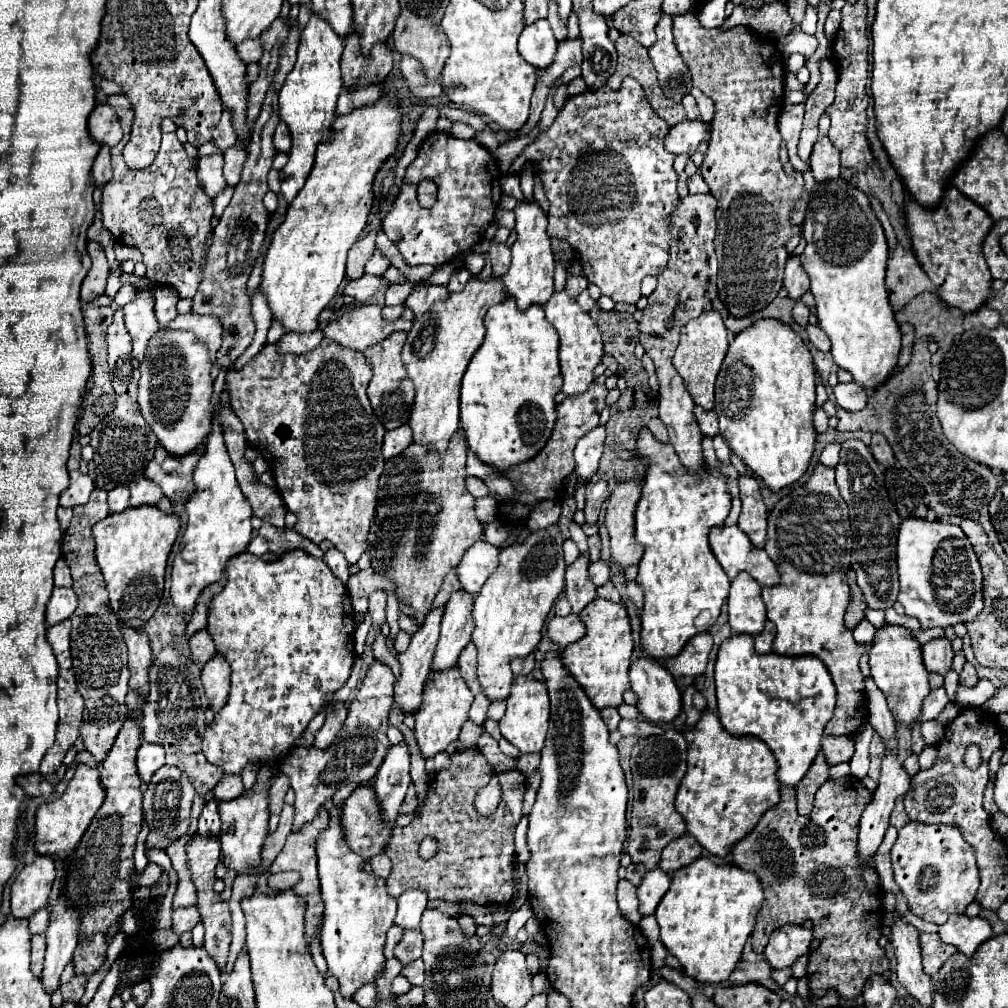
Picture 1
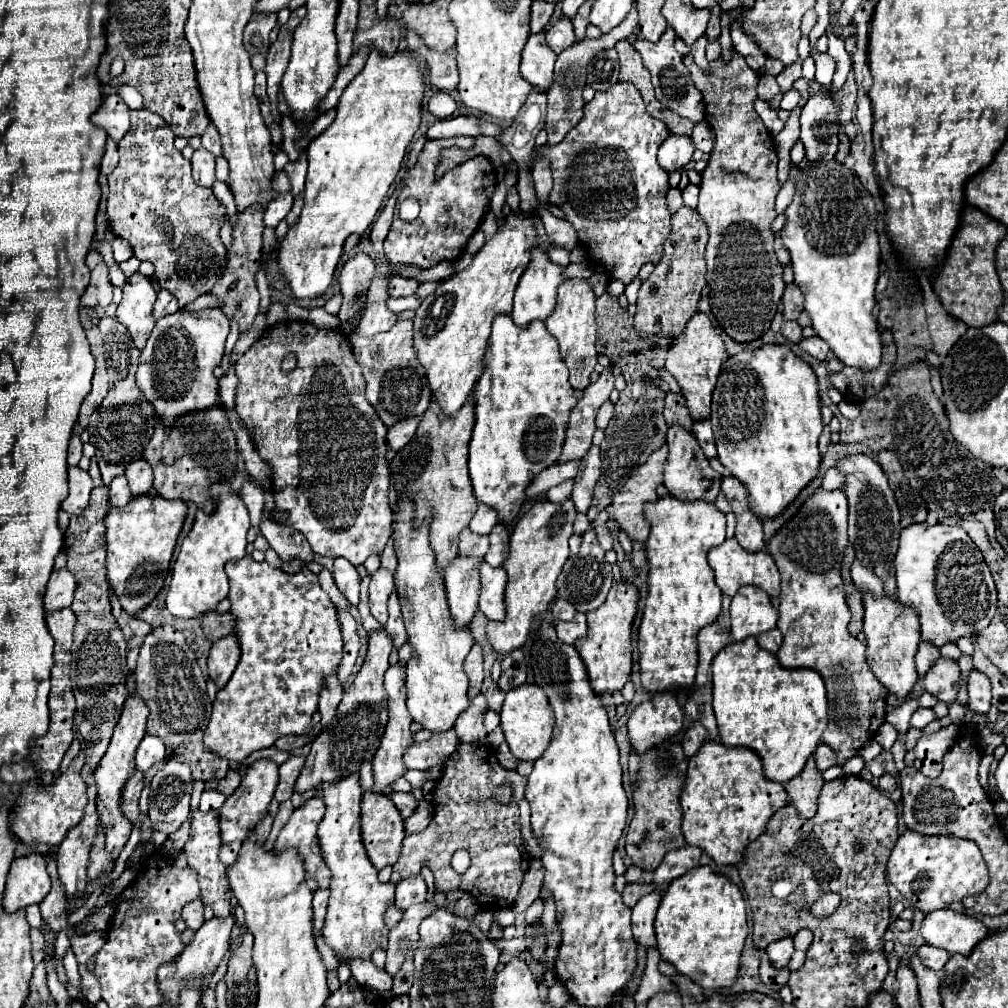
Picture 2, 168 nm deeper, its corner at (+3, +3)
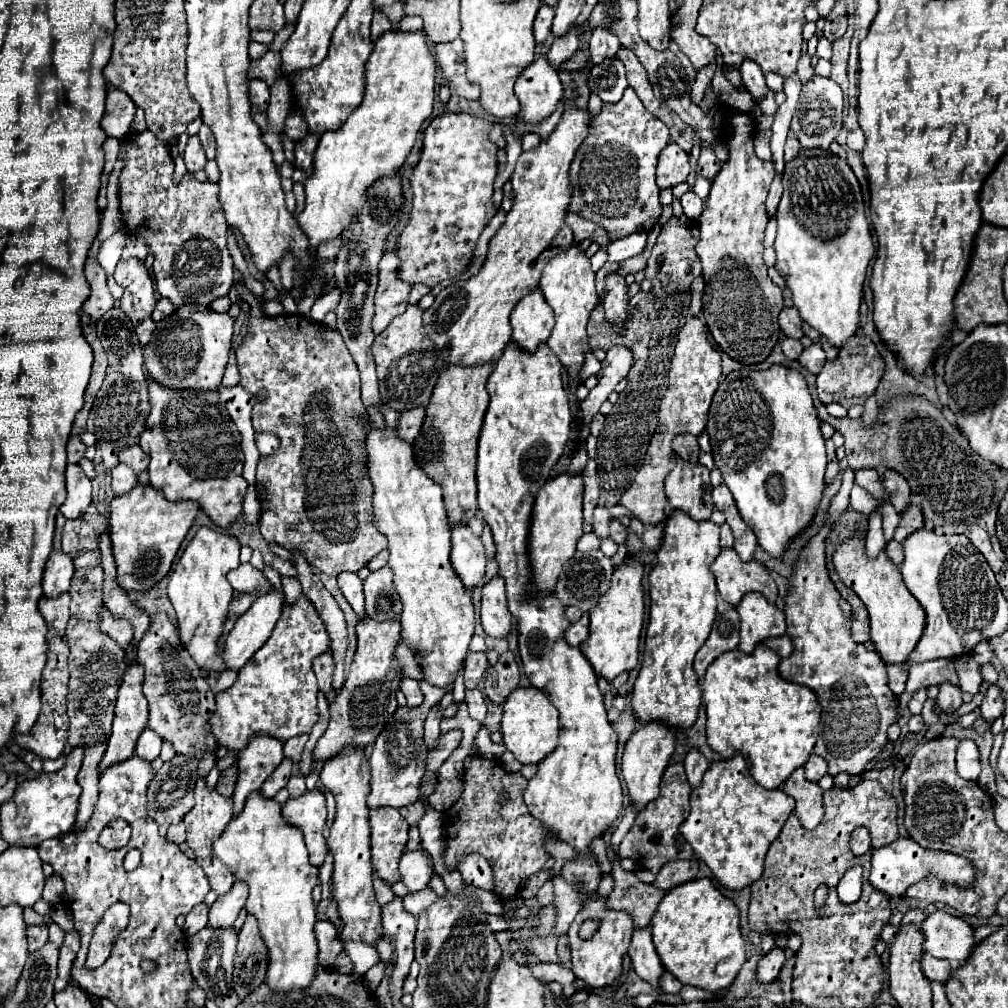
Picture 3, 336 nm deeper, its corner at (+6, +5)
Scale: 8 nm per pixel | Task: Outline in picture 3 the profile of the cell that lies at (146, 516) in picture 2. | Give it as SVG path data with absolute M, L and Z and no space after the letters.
M136 485L110 503L110 539L118 567L118 585L128 591L148 591L172 567L172 561L192 527L200 505L192 501L170 503L160 489Z

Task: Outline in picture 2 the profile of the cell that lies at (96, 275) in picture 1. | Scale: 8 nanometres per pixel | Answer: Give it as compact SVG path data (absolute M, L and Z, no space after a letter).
M91 249L87 255L87 267L91 269L91 283L81 295L81 305L87 307L107 307L111 303L111 281L109 281L109 271L105 267L103 257L99 251Z

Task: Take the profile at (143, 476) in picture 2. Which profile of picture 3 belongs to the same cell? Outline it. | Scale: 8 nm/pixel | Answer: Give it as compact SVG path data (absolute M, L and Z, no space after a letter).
M138 445L122 449L122 453L118 453L118 459L120 463L130 465L136 473L142 473L144 469L148 469L148 461L150 461L150 457Z

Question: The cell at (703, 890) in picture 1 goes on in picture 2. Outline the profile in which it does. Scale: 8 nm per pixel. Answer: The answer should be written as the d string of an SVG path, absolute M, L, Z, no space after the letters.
M709 865L693 867L693 871L687 871L685 875L673 879L661 899L655 917L655 935L657 935L661 959L673 963L677 971L681 971L683 975L687 975L689 979L693 979L705 989L731 987L735 983L747 929L749 929L747 911L745 911L745 899L741 889L735 883L731 883L729 877L711 871Z

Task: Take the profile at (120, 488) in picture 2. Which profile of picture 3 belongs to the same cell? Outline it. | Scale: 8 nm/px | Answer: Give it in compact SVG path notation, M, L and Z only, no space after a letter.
M118 465L118 467L112 469L112 489L114 489L114 495L128 493L136 483L138 483L136 473L128 465Z

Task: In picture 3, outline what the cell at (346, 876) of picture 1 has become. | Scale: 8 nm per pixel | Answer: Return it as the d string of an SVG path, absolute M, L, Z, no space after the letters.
M346 747L342 753L324 761L320 783L336 797L336 821L330 829L330 851L334 855L334 901L342 917L342 941L376 943L382 933L382 911L374 899L372 863L370 863L370 825L366 797L370 793L370 763L364 757L364 747Z

